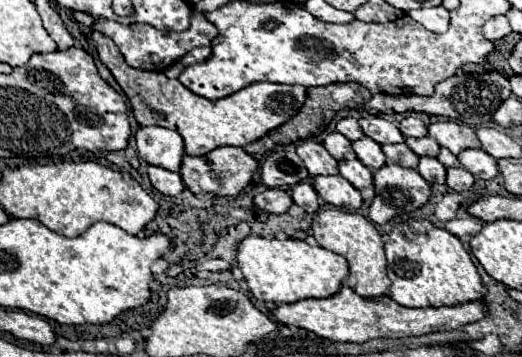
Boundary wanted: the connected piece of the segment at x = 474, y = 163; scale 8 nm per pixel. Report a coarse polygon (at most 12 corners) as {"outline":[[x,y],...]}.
{"outline":[[480,148],[462,150],[458,160],[474,178],[492,180],[496,160]]}

